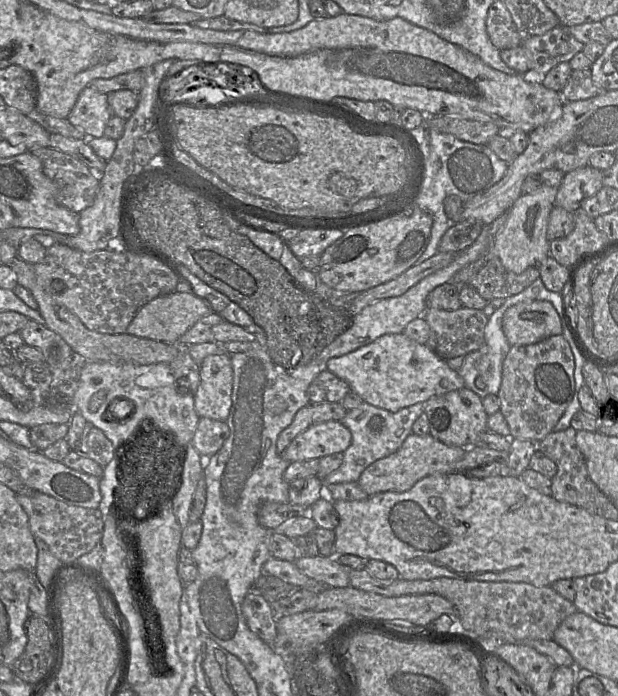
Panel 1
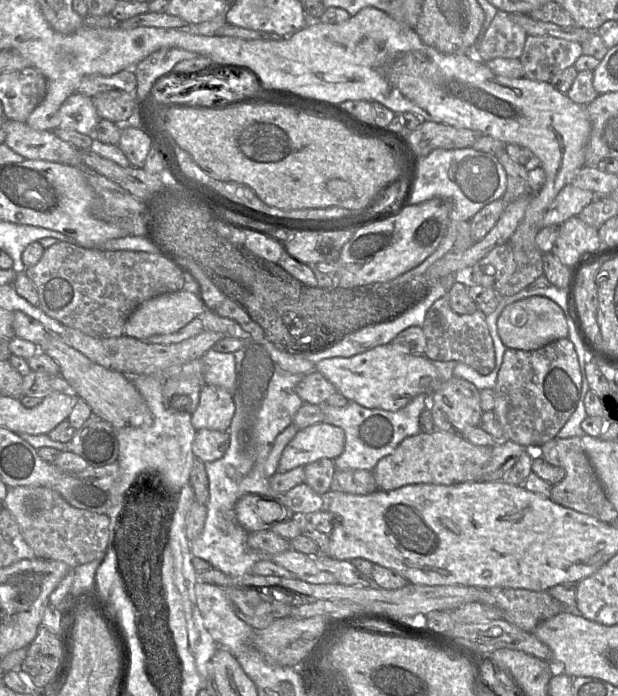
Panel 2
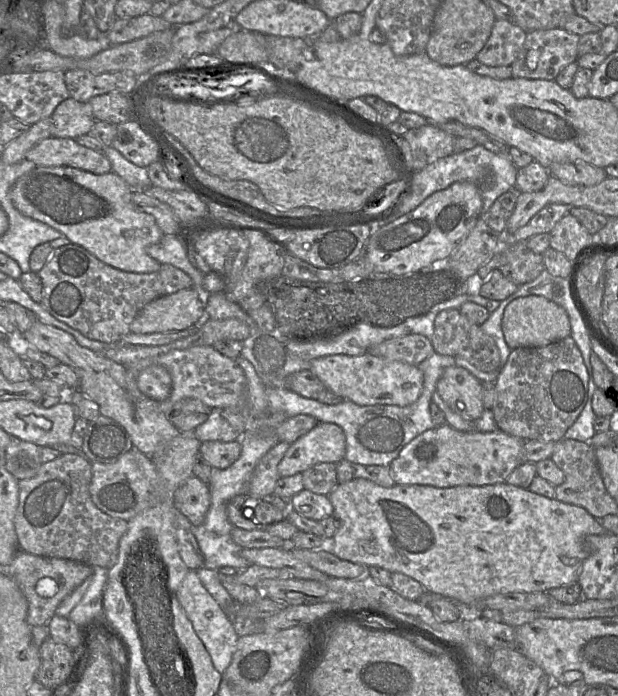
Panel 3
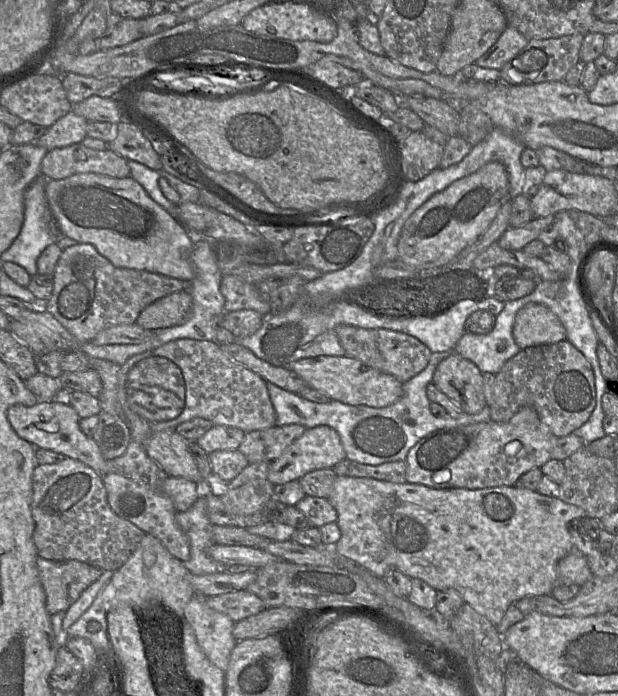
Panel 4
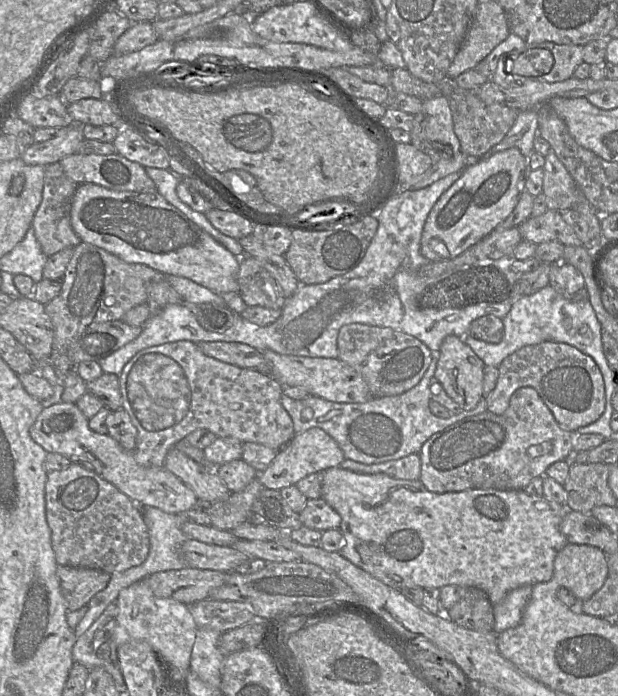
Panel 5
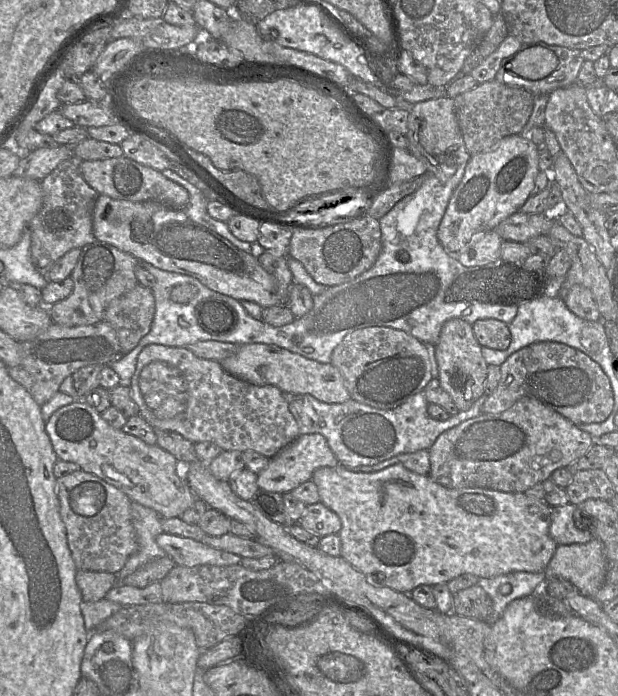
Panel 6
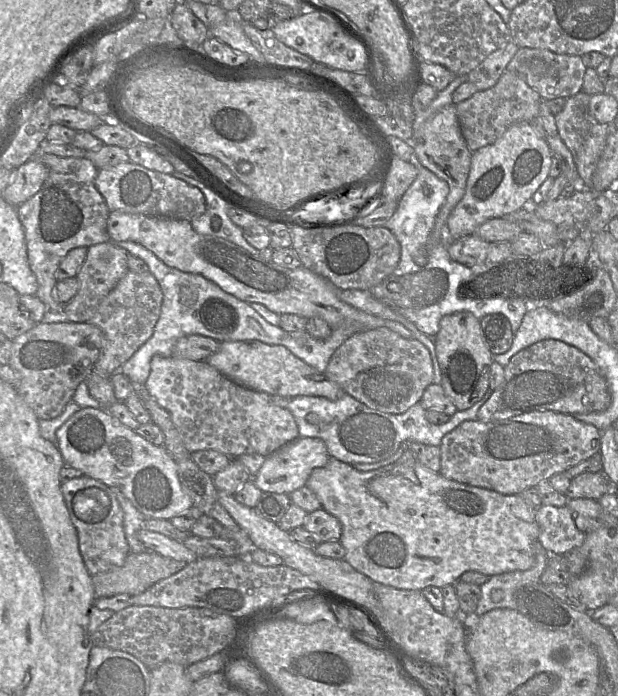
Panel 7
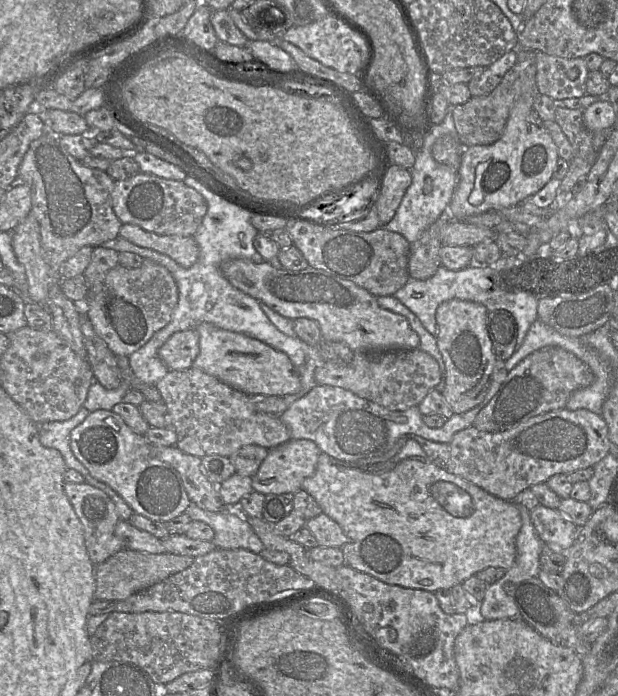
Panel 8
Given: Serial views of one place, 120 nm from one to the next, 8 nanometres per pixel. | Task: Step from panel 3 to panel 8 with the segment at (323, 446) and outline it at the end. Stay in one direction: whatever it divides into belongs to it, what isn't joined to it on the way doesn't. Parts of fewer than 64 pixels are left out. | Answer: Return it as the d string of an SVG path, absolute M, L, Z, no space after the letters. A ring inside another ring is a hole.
M290 439L272 449L261 463L257 473L252 477L252 488L261 494L295 494L301 490L305 478L314 474L321 454L317 444L307 439Z

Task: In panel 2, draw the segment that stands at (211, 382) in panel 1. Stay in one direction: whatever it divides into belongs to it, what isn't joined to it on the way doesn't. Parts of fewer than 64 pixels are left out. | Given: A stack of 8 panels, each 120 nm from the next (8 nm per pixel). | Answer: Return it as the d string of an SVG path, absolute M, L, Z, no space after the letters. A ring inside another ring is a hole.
M204 384L191 423L195 430L228 431L235 413L233 395L219 387Z

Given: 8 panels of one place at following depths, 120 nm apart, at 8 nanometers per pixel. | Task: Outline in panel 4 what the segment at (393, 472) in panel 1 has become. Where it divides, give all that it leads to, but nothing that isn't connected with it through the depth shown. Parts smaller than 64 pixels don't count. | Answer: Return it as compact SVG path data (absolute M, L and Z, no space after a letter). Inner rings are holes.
M523 406L505 423L492 420L436 430L420 439L408 452L406 482L423 484L434 489L466 488L483 489L515 486L525 472L540 468L551 459L551 452L558 437L543 424L532 406Z

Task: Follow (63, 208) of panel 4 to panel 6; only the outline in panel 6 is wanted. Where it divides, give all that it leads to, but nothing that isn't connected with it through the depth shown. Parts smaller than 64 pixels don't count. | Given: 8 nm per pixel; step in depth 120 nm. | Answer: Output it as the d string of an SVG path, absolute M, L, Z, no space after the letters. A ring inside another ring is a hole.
M98 195L93 211L93 233L97 241L107 243L158 269L189 275L209 289L238 301L252 301L262 308L285 306L276 293L276 282L252 254L240 250L214 230L192 221L182 209L173 209L154 201L132 202Z

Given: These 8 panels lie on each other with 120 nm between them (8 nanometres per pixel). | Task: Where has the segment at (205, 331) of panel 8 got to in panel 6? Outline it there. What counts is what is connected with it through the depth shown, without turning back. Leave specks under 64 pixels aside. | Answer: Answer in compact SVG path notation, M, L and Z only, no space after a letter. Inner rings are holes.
M273 344L241 345L236 354L219 363L229 374L257 386L272 385L282 392L308 394L328 404L344 403L351 399L340 371L331 363L307 359Z

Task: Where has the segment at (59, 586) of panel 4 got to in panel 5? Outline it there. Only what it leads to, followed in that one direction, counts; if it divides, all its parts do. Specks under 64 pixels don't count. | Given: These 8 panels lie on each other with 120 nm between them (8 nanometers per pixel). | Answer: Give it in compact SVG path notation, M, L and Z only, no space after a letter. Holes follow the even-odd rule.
M58 565L56 574L69 611L86 606L111 579L111 574L104 571L62 565Z

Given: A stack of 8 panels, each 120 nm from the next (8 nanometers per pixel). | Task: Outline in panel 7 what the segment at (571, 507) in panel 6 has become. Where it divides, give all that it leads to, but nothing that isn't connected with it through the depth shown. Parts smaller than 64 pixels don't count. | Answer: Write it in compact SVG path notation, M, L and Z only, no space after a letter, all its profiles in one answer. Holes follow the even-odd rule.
M542 505L536 510L536 522L539 526L538 541L550 554L564 555L584 543L586 534L577 528L572 511L567 506Z

